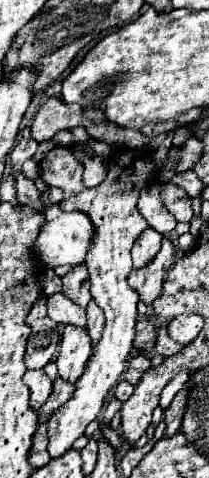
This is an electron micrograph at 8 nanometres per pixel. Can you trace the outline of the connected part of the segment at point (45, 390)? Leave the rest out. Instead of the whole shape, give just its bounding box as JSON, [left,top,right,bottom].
[23,369,53,409]

